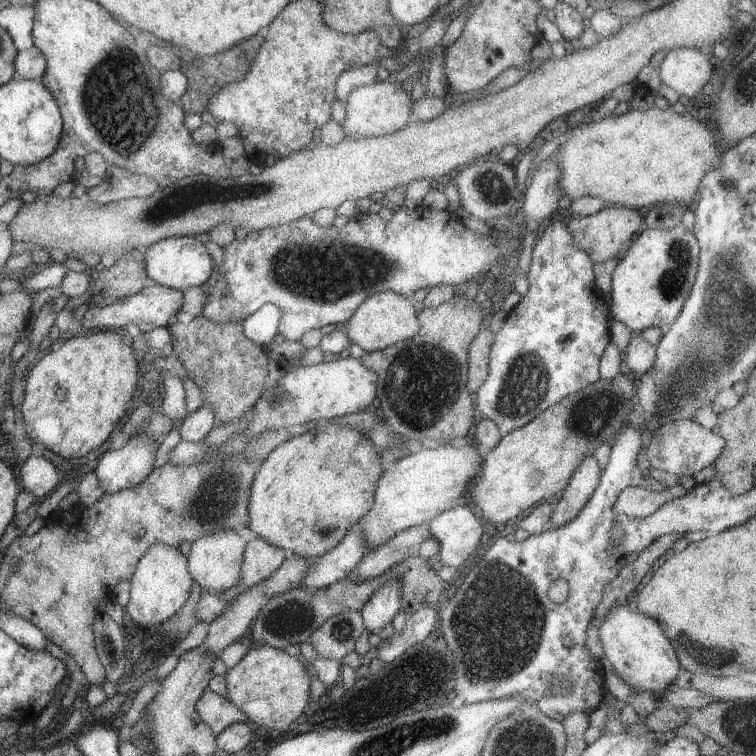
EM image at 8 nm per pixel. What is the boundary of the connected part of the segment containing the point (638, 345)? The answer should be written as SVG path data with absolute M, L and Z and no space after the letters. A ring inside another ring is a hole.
M630 330L630 340L623 354L624 368L635 377L643 372L649 372L651 364L655 362L655 345L645 341L639 332L639 330Z

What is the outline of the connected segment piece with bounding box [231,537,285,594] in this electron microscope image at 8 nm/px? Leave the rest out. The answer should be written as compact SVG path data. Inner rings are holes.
M255 538L245 542L243 549L243 562L239 569L239 584L232 589L232 594L237 594L249 586L267 580L285 560L285 552L263 538Z

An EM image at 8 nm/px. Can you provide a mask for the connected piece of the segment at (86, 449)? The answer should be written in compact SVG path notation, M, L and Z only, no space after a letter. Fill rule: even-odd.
M106 331L90 336L72 337L57 350L50 350L31 368L21 404L25 434L34 443L43 444L50 452L62 458L80 458L101 446L111 431L121 422L137 384L141 382L142 368L134 357L131 346L122 342L123 337Z

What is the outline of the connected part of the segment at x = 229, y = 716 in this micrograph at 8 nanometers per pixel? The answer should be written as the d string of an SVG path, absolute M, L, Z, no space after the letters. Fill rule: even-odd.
M208 688L197 699L195 712L197 716L209 727L213 736L225 730L233 723L247 722L251 728L256 726L244 716L238 708L235 708L229 699L213 693Z

